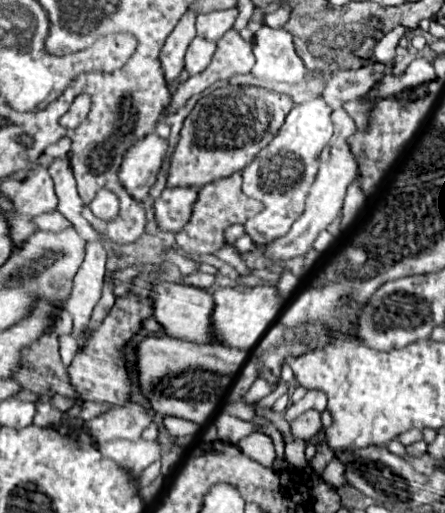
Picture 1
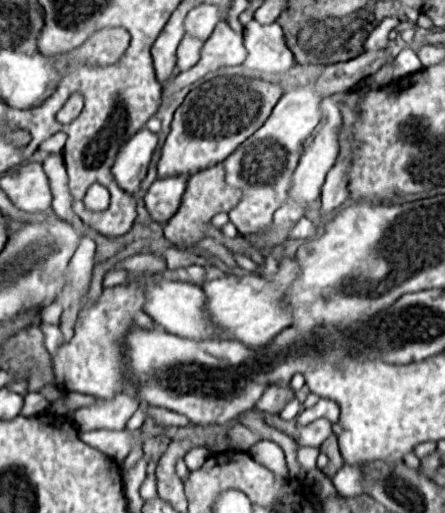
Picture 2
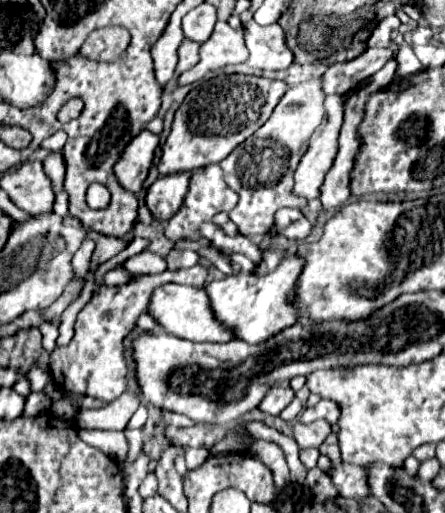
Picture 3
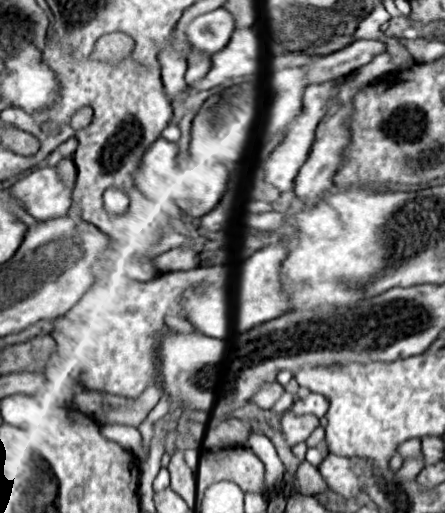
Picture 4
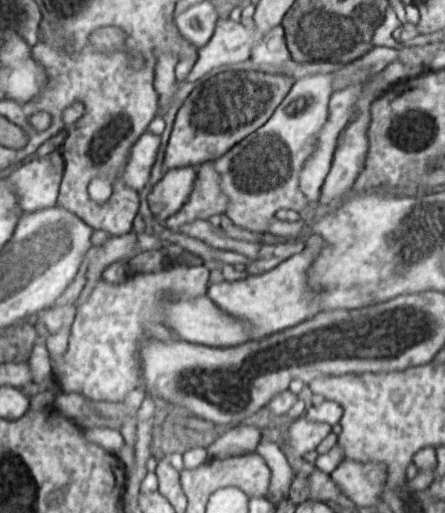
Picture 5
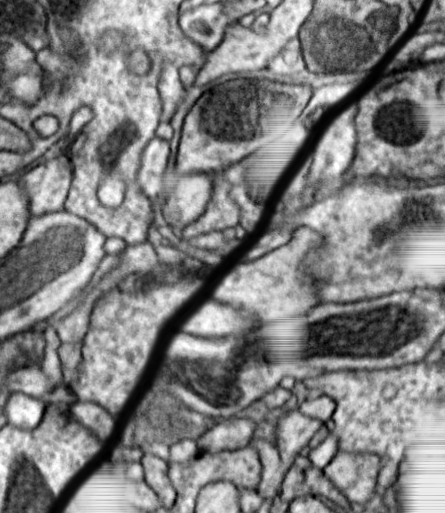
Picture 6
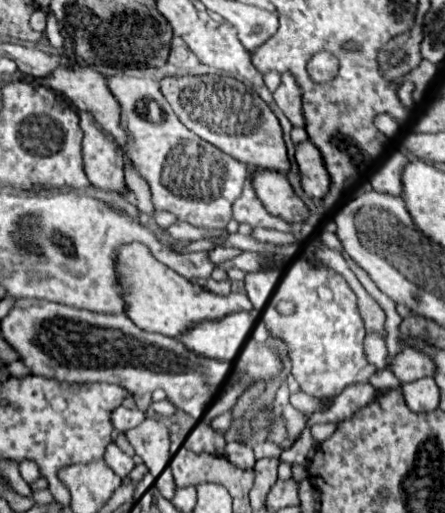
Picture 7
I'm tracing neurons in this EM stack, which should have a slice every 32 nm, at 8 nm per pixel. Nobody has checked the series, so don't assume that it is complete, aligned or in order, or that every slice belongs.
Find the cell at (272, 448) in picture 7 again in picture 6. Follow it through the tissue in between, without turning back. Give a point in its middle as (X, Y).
(161, 449)

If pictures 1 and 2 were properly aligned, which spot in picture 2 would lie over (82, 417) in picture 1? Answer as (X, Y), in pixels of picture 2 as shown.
(66, 407)

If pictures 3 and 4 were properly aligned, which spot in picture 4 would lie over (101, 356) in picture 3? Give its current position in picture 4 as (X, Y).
(123, 352)

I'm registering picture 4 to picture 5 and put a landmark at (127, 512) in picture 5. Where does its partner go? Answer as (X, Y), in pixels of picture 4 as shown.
(141, 508)

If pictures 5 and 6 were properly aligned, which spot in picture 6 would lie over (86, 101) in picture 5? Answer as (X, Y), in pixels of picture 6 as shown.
(92, 105)

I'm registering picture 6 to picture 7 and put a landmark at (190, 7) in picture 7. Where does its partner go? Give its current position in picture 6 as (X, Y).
(278, 10)

